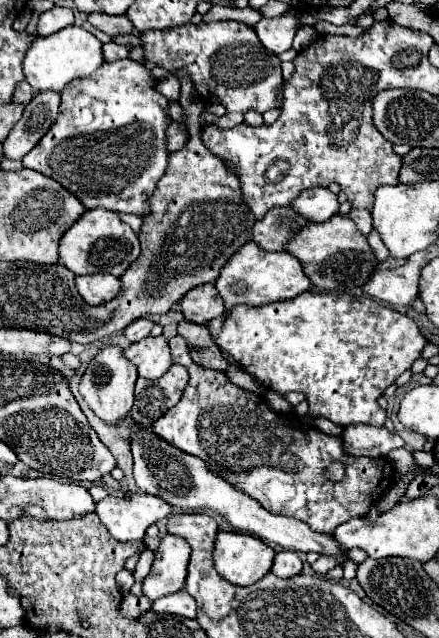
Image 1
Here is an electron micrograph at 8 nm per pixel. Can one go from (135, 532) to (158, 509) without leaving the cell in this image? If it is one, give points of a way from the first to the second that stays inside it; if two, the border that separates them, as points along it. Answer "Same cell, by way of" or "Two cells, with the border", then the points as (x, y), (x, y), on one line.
Same cell, by way of (144, 518)

